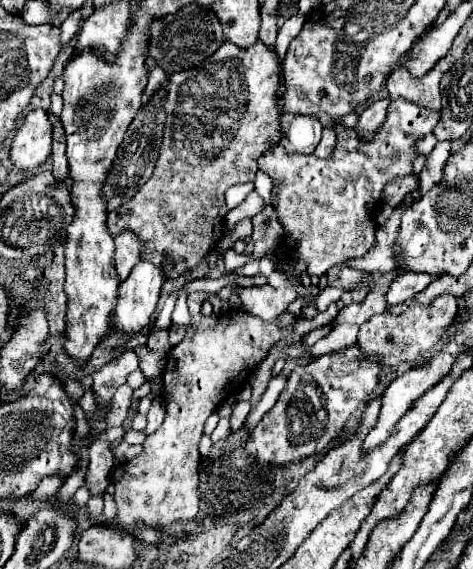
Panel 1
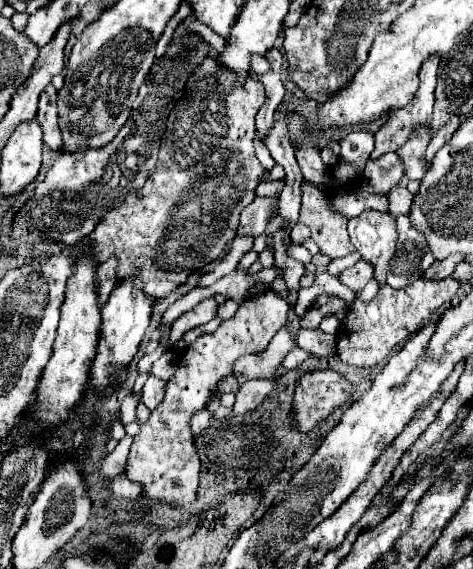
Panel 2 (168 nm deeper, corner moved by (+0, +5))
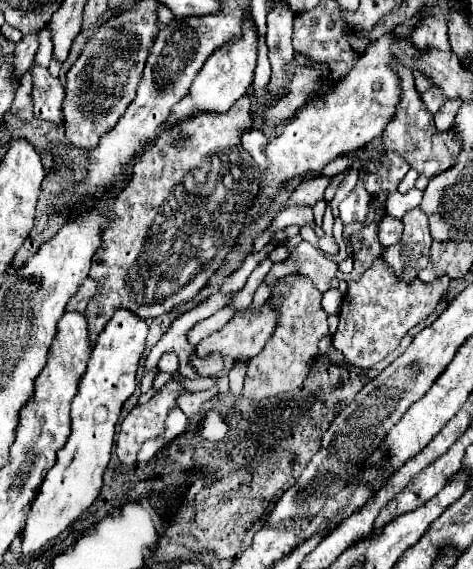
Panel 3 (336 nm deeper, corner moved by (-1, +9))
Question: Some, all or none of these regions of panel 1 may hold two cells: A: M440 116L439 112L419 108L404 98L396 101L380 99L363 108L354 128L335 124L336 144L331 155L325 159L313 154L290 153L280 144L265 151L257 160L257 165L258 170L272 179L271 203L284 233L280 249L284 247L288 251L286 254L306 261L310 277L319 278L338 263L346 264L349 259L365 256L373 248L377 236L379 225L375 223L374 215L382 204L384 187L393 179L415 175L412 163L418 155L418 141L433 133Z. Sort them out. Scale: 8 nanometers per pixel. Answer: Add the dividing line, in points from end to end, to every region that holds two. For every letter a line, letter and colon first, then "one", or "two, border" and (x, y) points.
A: two, border (391, 101), (387, 107), (384, 119), (373, 132), (370, 139), (360, 137), (352, 128)

